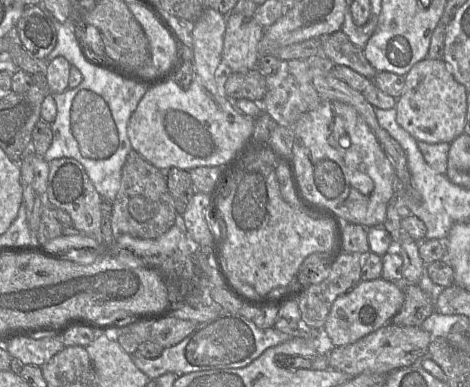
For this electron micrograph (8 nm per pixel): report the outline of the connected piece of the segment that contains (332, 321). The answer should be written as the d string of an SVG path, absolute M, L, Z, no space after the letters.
M383 278L361 280L354 288L335 299L323 329L336 347L352 344L391 322L401 309L404 298L401 283L390 282Z

